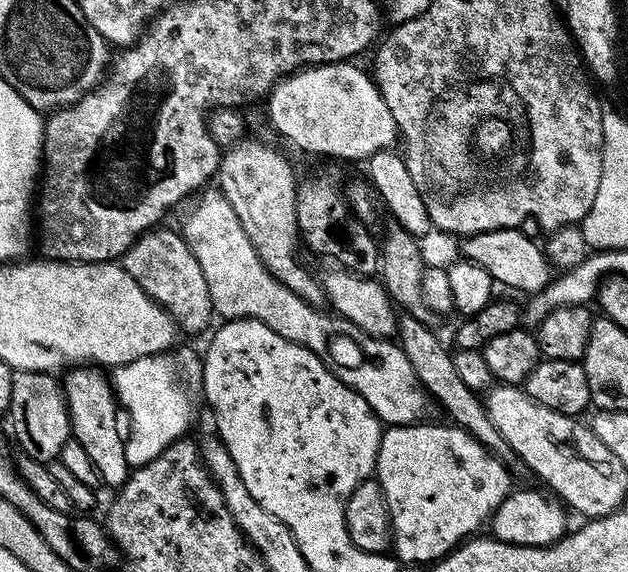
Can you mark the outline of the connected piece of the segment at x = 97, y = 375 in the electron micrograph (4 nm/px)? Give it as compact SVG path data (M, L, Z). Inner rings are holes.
M82 364L70 369L66 378L63 378L65 403L69 409L69 425L72 437L83 449L87 456L91 456L91 464L95 464L98 476L107 487L119 488L129 479L131 467L125 451L126 435L123 426L117 423L119 403L113 393L113 384L110 375L104 369L93 364Z

